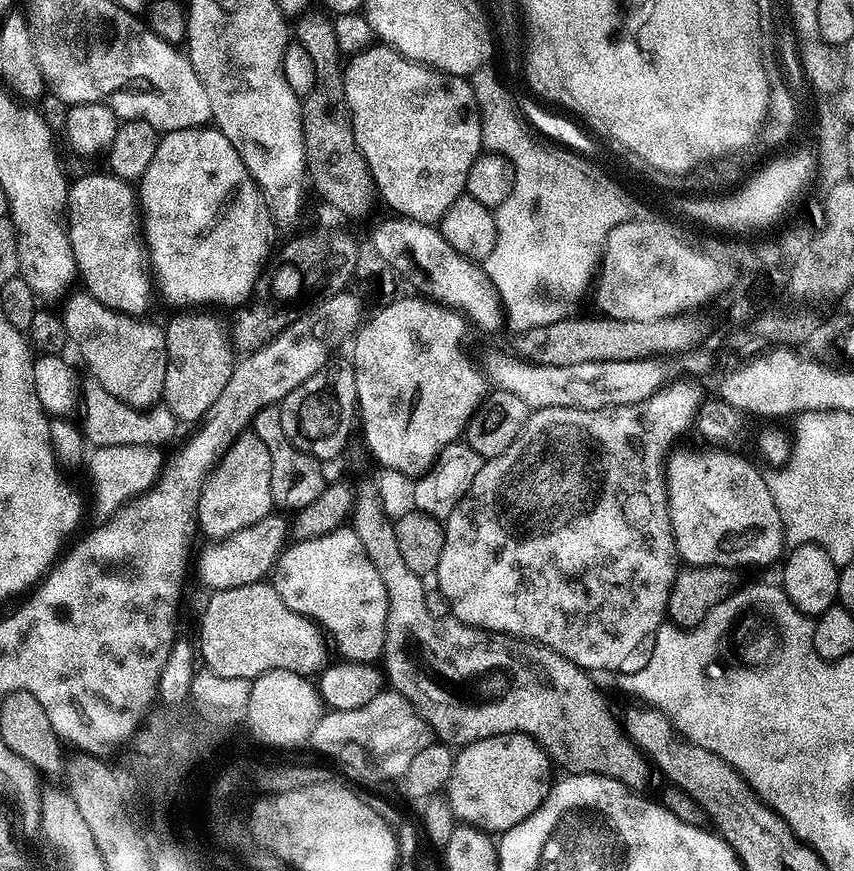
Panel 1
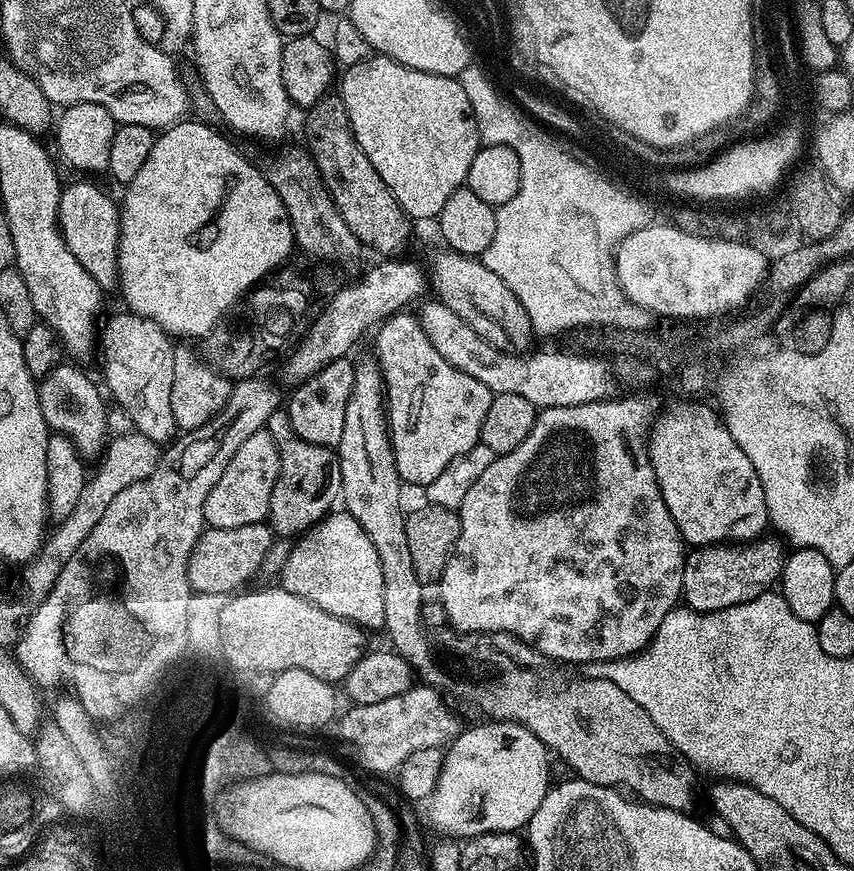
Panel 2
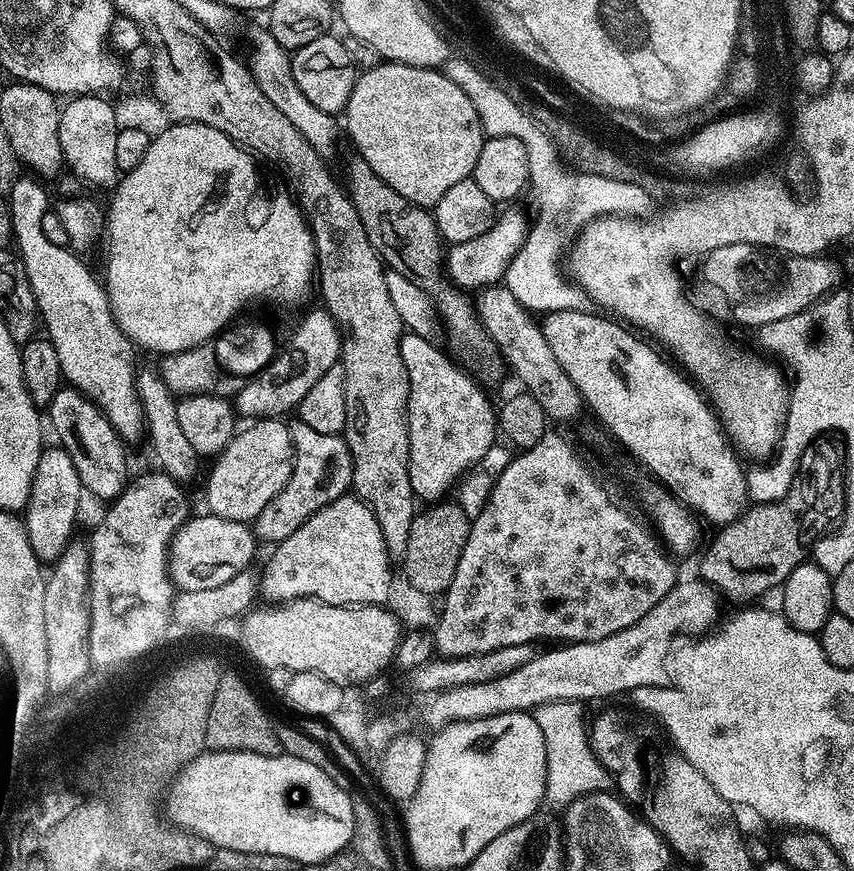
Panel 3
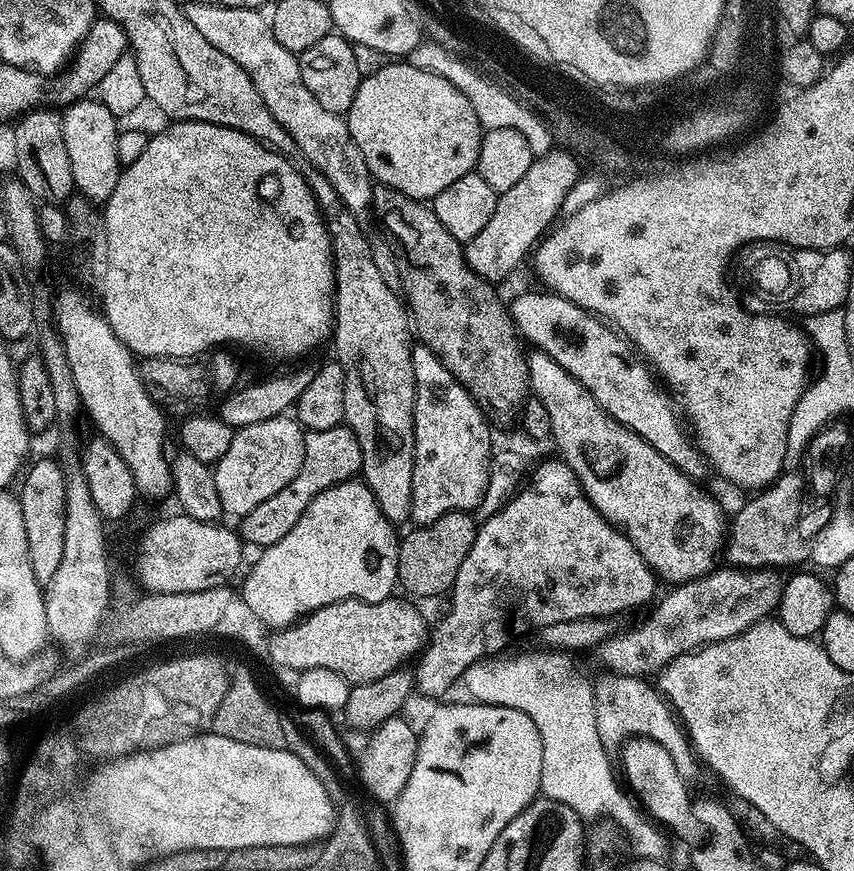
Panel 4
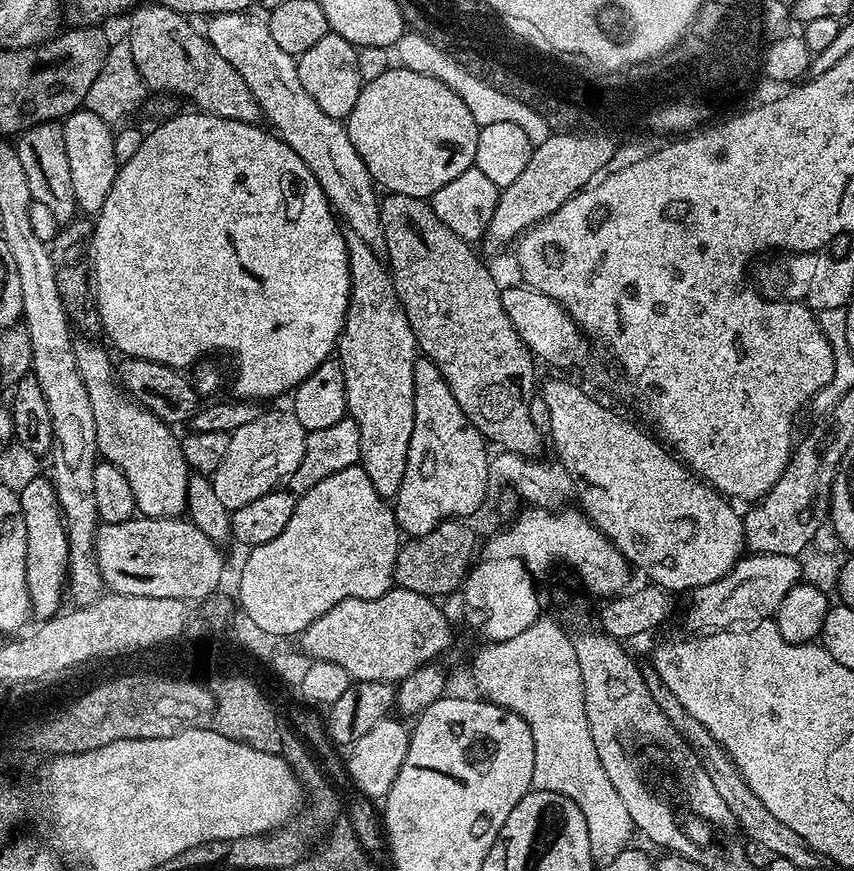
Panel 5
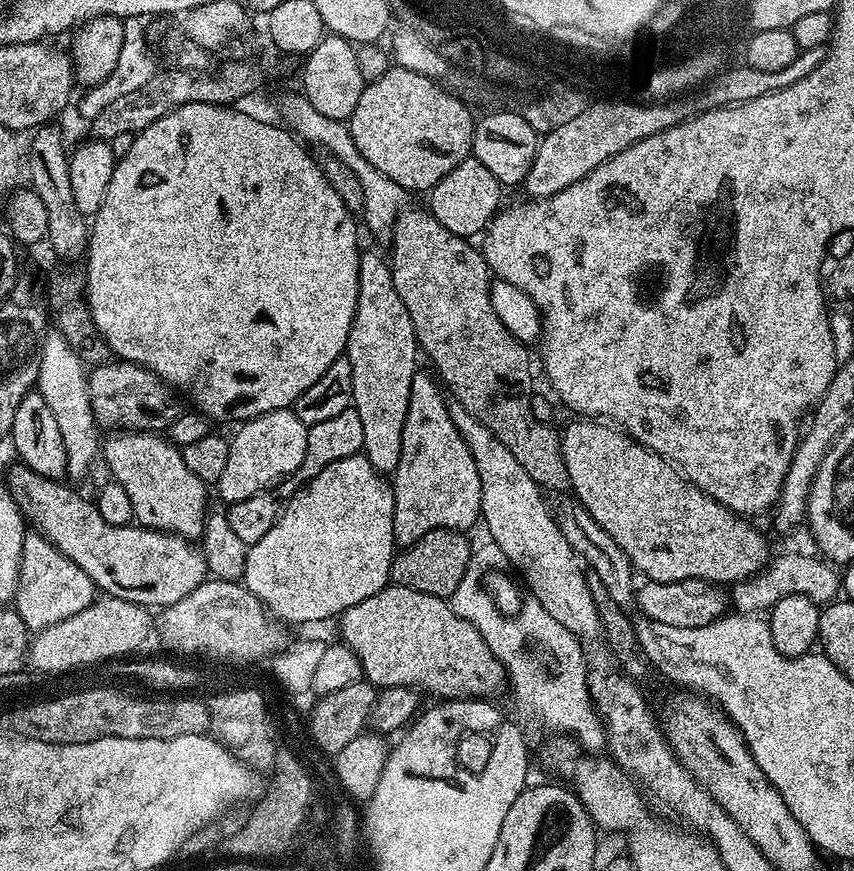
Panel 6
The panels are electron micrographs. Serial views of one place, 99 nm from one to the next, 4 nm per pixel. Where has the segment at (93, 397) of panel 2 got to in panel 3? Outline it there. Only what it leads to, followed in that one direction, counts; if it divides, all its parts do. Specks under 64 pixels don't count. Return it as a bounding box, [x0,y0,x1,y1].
[46,386,126,502]

